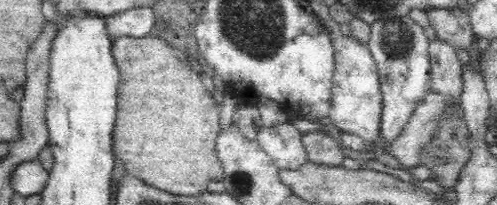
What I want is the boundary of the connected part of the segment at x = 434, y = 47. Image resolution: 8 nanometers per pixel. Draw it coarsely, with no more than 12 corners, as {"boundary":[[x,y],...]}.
{"boundary":[[429,41],[432,90],[459,95],[461,64],[454,47]]}

